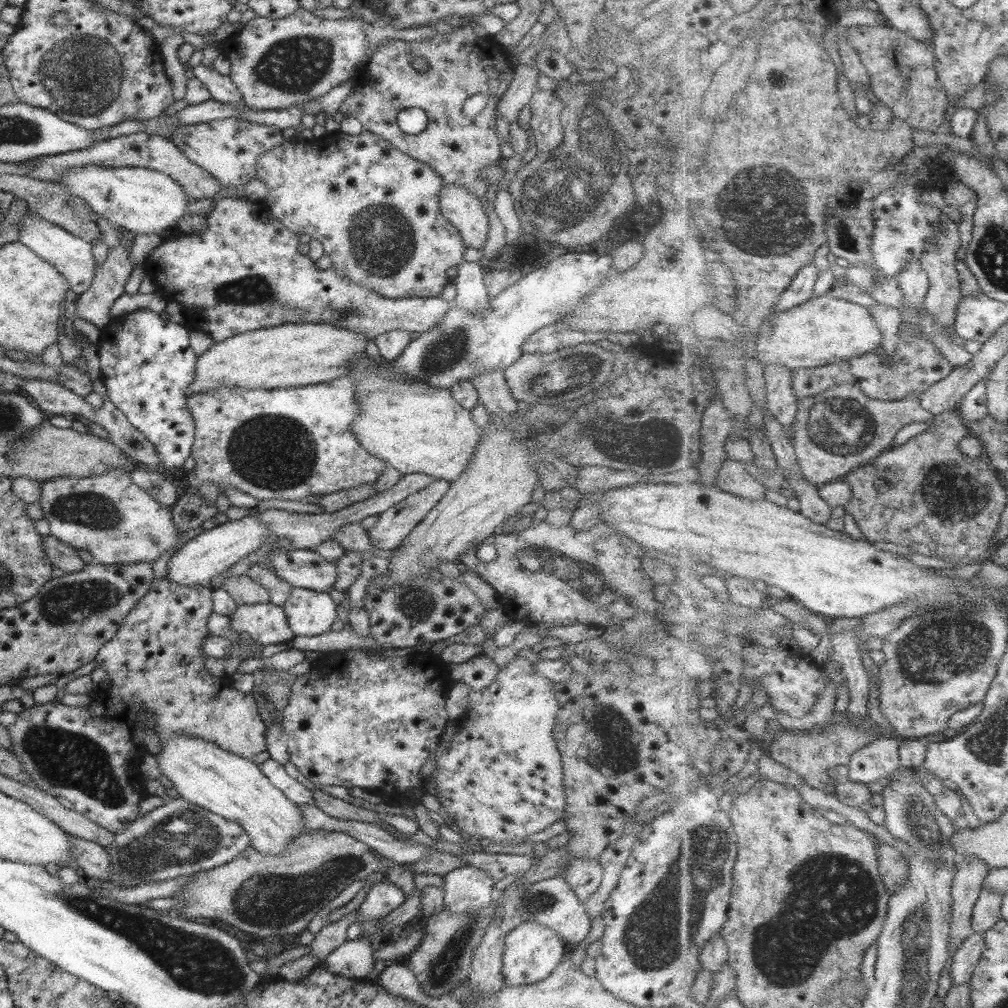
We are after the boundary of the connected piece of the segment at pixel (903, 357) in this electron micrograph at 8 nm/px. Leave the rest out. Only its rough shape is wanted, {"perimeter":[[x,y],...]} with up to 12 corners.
{"perimeter":[[902,323],[879,374],[857,378],[873,400],[925,393],[951,374],[929,338]]}

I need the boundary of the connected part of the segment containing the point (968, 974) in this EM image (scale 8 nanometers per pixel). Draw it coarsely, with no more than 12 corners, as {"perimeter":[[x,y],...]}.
{"perimeter":[[974,933],[952,956],[954,984],[971,984],[987,942]]}

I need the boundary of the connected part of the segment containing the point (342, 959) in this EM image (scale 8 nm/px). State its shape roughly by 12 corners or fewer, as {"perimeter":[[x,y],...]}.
{"perimeter":[[360,934],[321,964],[342,977],[363,979],[374,965],[374,941]]}

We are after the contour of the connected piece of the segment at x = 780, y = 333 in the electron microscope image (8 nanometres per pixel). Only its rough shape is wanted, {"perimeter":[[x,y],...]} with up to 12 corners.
{"perimeter":[[830,294],[775,313],[758,360],[793,370],[869,354],[870,307]]}

